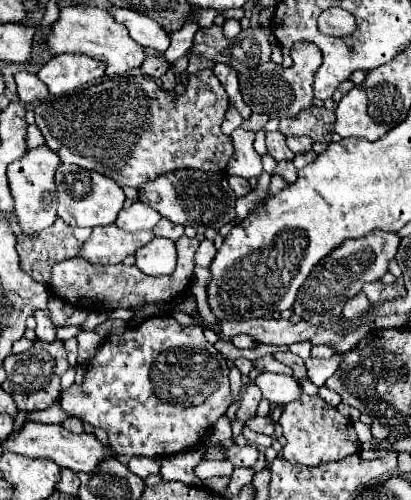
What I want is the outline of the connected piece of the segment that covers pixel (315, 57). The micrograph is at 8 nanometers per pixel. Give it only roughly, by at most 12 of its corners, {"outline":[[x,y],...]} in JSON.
{"outline":[[297,42],[295,63],[270,61],[239,74],[254,113],[294,117],[314,99],[322,63],[314,43]]}

